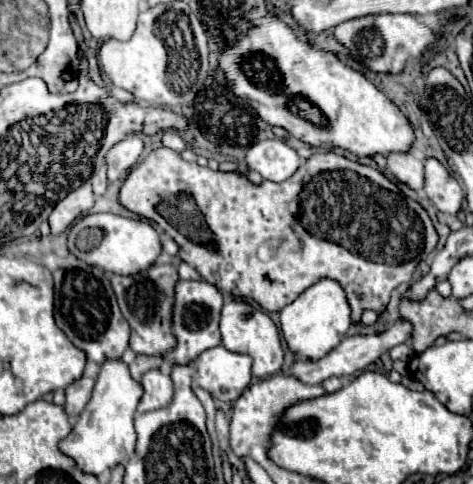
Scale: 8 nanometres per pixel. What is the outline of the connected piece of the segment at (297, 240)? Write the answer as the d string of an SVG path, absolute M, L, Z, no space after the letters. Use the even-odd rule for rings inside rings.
M164 146L150 152L144 162L132 168L124 186L120 188L120 202L128 210L148 220L154 220L164 232L168 232L180 244L180 258L186 264L194 266L200 276L206 282L214 284L218 290L238 298L252 298L266 312L278 312L286 304L294 302L308 286L316 284L322 278L330 278L344 288L352 310L352 324L358 324L364 310L384 312L392 290L410 284L416 264L420 260L428 260L428 256L434 252L438 244L438 234L432 226L428 212L418 202L416 206L412 206L410 200L400 192L400 188L380 170L352 162L334 152L316 152L312 158L296 172L302 174L296 176L300 180L300 192L296 196L298 208L292 208L292 204L288 204L292 200L292 178L282 184L262 182L260 186L254 186L252 182L248 182L246 176L238 172L212 172L208 166L184 162L178 154ZM170 194L192 196L198 210L204 214L204 220L214 234L216 244L222 244L222 256L214 256L216 252L210 246L190 242L176 228L168 226L168 222L156 212L158 204Z

